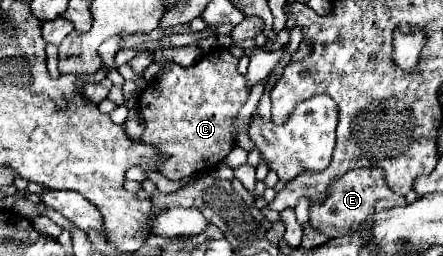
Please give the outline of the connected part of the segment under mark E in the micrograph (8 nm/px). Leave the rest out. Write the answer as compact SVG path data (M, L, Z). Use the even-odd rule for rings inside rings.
M359 167L339 177L339 181L331 185L331 193L327 193L323 201L315 201L315 205L309 207L309 221L315 229L325 233L327 237L341 237L351 229L367 229L367 225L371 225L369 219L373 217L373 213L405 203L407 203L405 197L393 193L387 181L383 181L383 169Z

